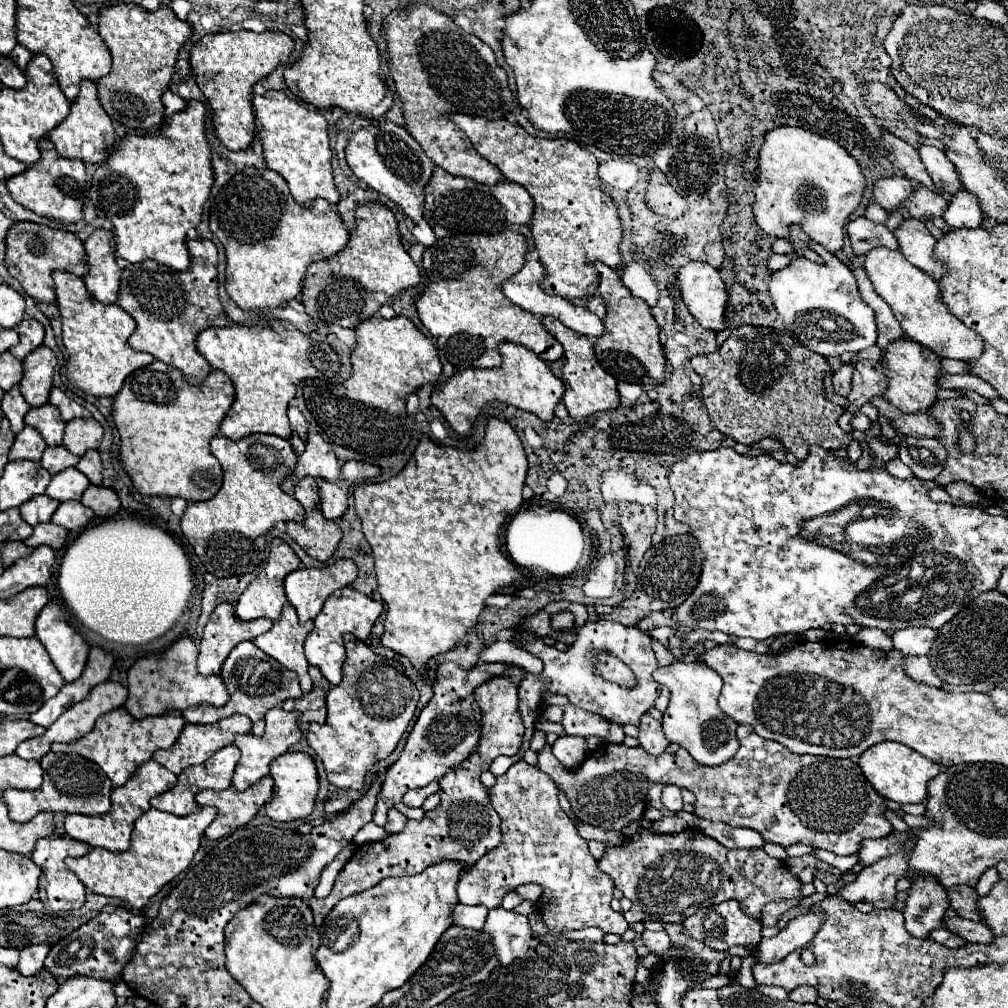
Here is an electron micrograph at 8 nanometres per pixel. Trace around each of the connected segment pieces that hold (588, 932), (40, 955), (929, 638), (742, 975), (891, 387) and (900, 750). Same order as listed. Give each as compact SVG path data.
M589 927L589 929L581 929L581 931L565 931L559 933L561 937L567 939L589 939L589 941L603 941L603 931L597 927Z
M37 943L37 945L29 945L21 951L21 961L17 965L17 971L21 971L23 975L33 975L39 969L43 969L43 961L49 953L49 945L47 943Z
M907 627L893 633L893 647L903 655L927 655L937 631L925 627Z
M750 953L747 957L742 958L742 966L736 981L746 989L754 989L757 983L752 974L752 966L755 963L755 957Z
M903 337L903 339L889 343L887 349L883 349L881 365L883 365L885 377L887 377L887 389L883 391L885 401L895 405L903 413L927 411L933 405L935 395L939 393L939 387L935 381L937 381L937 375L943 373L941 365L939 365L939 357L933 351Z
M883 741L869 747L859 757L859 767L865 779L873 785L873 789L889 801L897 803L921 803L927 799L927 783L941 771L935 761L929 761L917 751L911 751L907 745L895 741Z

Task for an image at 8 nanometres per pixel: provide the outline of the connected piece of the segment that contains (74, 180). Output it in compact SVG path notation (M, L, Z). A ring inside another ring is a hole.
M43 137L39 141L39 149L41 149L41 159L37 163L33 163L23 173L13 175L11 179L5 181L11 197L19 205L23 205L25 209L29 209L29 211L33 211L37 215L57 219L61 223L79 221L83 217L83 213L81 213L83 199L85 199L83 193L87 191L83 161L61 157L47 137Z

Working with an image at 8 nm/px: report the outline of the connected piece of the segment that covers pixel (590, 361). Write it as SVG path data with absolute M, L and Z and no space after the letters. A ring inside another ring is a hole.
M541 317L543 327L563 345L563 357L557 359L555 363L549 363L549 369L563 381L565 385L565 393L563 393L563 403L569 411L569 415L575 421L581 421L585 417L589 417L591 413L597 411L609 411L609 409L617 409L619 405L619 393L617 393L617 381L615 377L611 377L609 373L605 373L601 369L601 365L595 359L595 351L593 351L593 343L563 327L563 323L557 323L557 319L549 319L549 317Z

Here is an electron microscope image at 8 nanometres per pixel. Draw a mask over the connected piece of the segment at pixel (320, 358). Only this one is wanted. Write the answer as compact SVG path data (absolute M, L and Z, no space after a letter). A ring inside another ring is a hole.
M289 321L207 327L197 335L197 351L211 367L227 373L233 381L235 399L219 427L229 439L241 439L251 433L271 433L287 439L293 433L287 421L287 407L299 381L307 377L331 377L339 369L339 357L327 343L313 341Z

